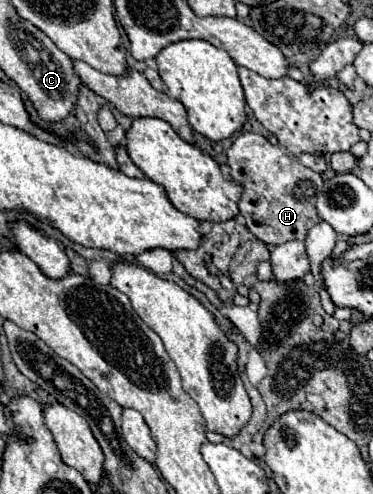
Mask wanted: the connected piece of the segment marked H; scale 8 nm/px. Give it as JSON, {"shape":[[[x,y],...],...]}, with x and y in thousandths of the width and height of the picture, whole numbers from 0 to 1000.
{"shape":[[[649,269],[611,302],[611,334],[622,362],[654,374],[654,395],[638,411],[643,435],[697,488],[724,496],[756,496],[783,484],[815,488],[826,464],[858,447],[847,435],[847,403],[869,374],[853,350],[879,342],[869,318],[815,310],[799,326],[799,318],[761,298],[729,294],[713,277],[692,269]]]}

